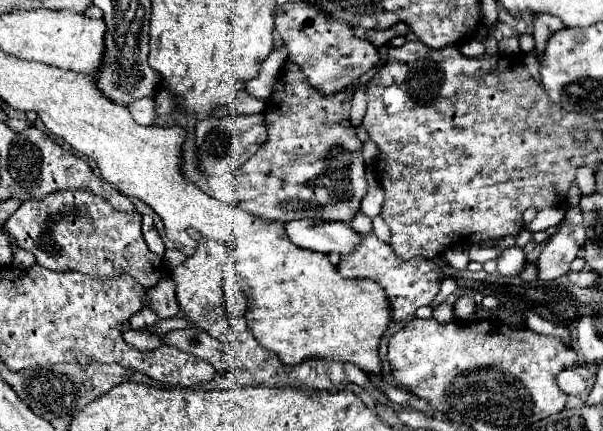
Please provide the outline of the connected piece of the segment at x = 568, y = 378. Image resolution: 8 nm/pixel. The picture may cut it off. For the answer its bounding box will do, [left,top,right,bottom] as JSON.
[557,368,585,396]

